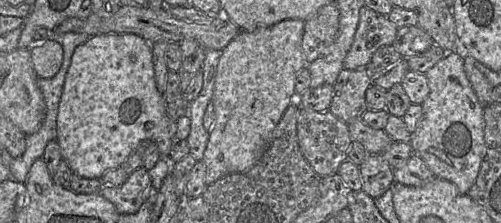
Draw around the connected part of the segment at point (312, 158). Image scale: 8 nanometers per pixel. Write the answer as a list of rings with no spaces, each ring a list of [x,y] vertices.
[[[302,107],[299,109],[297,118],[297,136],[302,154],[320,177],[338,172],[341,163],[348,158],[348,150],[353,142],[348,124],[329,110],[316,112]]]

